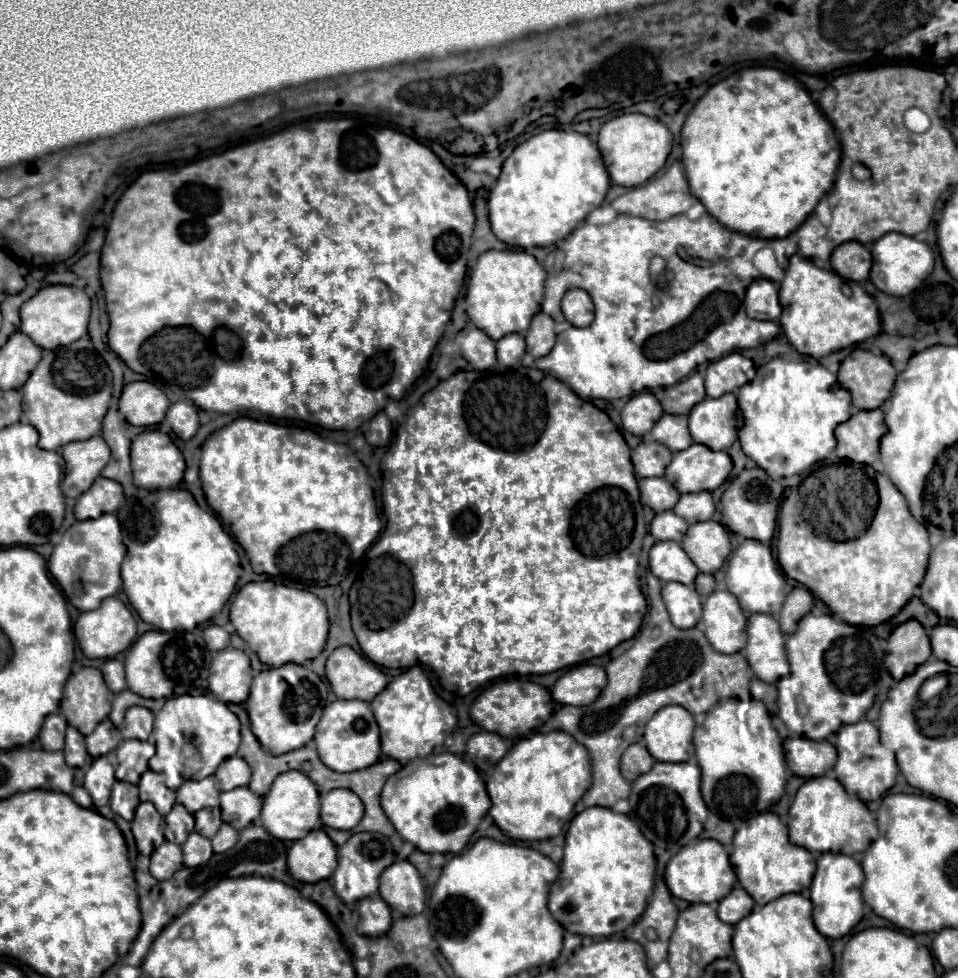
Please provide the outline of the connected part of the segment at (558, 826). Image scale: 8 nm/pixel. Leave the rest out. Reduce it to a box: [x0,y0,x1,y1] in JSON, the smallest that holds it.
[486,730,592,840]

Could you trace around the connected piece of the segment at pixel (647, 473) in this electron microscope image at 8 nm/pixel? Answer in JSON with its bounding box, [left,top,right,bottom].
[631,442,672,478]

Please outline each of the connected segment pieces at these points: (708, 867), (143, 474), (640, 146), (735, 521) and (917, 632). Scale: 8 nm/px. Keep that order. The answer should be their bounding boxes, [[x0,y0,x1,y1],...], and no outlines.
[[666,840,736,904],[130,430,184,488],[598,114,672,188],[722,468,782,544],[884,620,930,680]]

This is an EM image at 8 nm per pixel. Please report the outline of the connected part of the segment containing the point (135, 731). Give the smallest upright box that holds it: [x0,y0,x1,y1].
[120,706,154,740]

